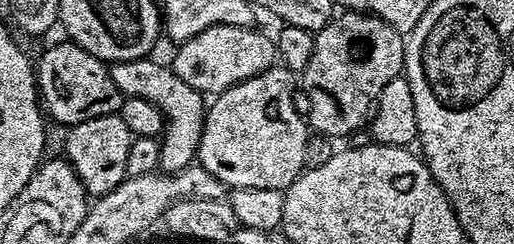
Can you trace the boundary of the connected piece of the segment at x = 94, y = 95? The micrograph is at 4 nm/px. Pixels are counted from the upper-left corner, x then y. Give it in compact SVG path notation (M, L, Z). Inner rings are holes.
M74 44L53 46L35 66L35 77L46 111L65 128L96 118L111 118L122 113L127 99L115 84L110 67Z

